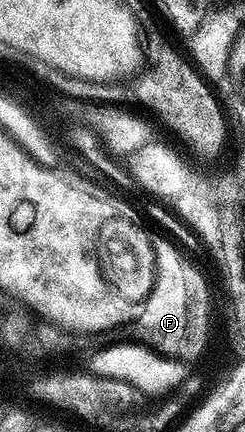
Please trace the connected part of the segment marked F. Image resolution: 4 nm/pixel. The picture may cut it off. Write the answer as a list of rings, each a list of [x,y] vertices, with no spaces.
[[[161,235],[155,240],[152,249],[156,251],[157,256],[165,258],[165,260],[156,258],[155,284],[167,292],[148,297],[146,307],[139,312],[133,323],[136,339],[167,357],[191,362],[204,352],[208,342],[211,341],[211,335],[205,329],[209,323],[203,311],[205,305],[203,284],[199,278],[193,276],[193,270],[184,261],[182,249],[175,247],[168,237]]]

